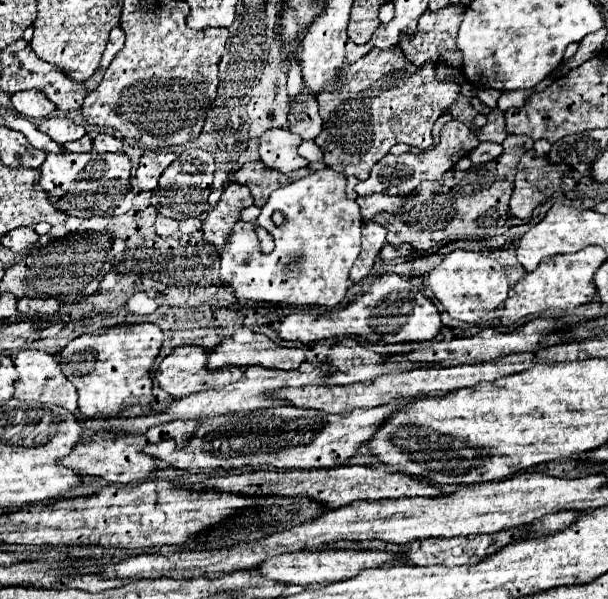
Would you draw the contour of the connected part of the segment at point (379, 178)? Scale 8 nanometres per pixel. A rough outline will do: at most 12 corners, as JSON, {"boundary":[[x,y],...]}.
{"boundary":[[454,119],[430,151],[386,155],[358,195],[408,195],[478,145]]}

